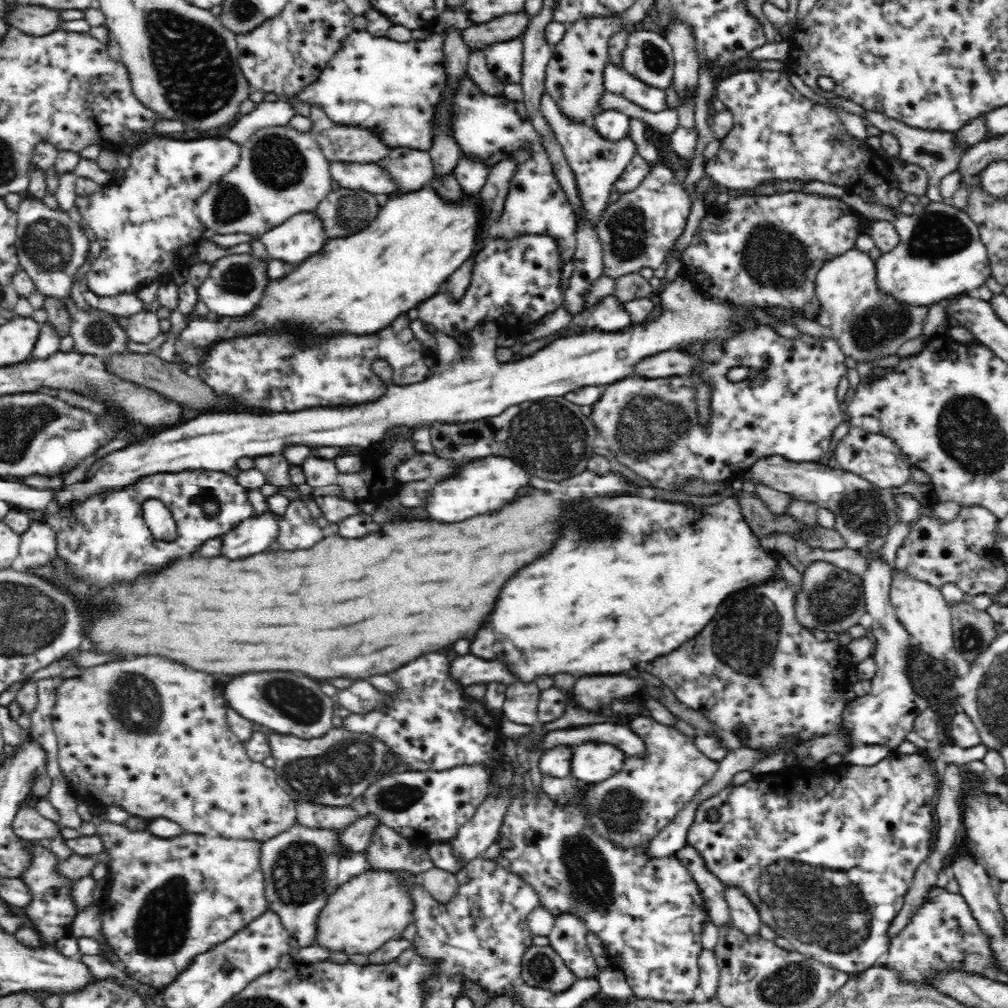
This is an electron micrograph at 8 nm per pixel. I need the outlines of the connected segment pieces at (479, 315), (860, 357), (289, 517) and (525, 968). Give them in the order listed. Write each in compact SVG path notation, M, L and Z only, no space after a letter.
M516 234L508 238L489 238L482 242L480 252L475 253L465 293L456 296L442 290L424 299L417 306L419 319L450 337L460 332L468 334L476 326L496 322L497 334L517 338L524 326L536 324L563 304L562 262L559 243L551 235Z
M858 249L847 250L844 254L825 260L816 273L815 289L819 300L818 305L822 306L823 312L818 317L818 322L831 329L831 339L839 344L846 357L854 359L857 363L858 361L877 361L888 356L898 356L898 348L902 344L906 344L912 338L918 338L924 332L922 323L928 308L924 308L924 306L906 308L905 305L897 304L897 301L888 296L878 296L874 278L875 261L870 258L869 253Z
M307 498L290 501L278 519L279 533L276 541L284 550L302 550L324 538L322 528L316 524L307 507Z
M530 946L521 964L521 977L528 985L555 993L565 991L578 979L551 946Z

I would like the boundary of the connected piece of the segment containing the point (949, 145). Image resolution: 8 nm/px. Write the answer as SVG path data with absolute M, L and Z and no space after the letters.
M864 111L863 120L866 124L876 126L882 133L890 132L900 143L899 153L895 156L897 160L903 160L910 164L916 164L928 173L928 188L926 195L932 202L946 202L940 195L941 178L947 174L957 170L958 162L967 150L962 148L962 145L957 141L957 135L952 132L931 132L930 130L922 130L916 127L911 127L902 121L890 118L881 112Z

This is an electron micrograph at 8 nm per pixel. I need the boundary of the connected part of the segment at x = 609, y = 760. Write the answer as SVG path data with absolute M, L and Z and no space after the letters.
M586 742L574 748L571 774L584 783L602 782L621 769L625 752L612 744Z

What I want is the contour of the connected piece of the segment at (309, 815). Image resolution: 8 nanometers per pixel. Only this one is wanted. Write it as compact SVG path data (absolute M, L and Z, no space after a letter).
M295 801L297 821L306 827L326 827L346 829L363 816L349 807L321 806L310 801Z

